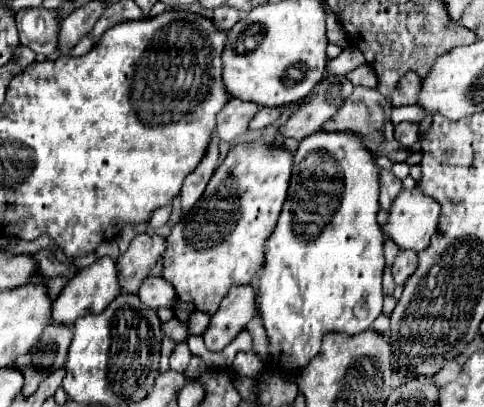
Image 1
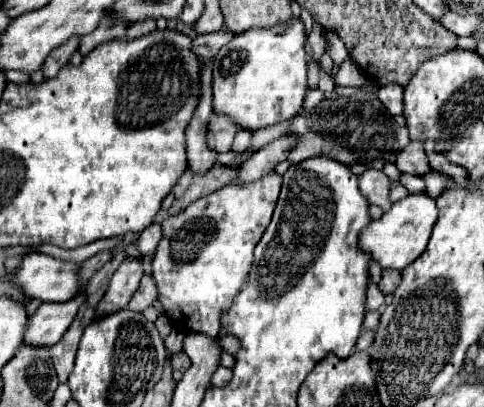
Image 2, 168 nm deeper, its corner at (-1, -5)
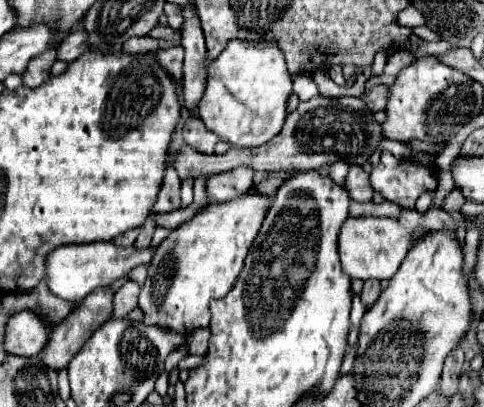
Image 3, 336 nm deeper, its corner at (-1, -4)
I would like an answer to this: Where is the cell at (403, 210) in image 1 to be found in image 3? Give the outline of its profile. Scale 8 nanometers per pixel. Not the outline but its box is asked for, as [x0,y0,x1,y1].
[339,207,457,281]

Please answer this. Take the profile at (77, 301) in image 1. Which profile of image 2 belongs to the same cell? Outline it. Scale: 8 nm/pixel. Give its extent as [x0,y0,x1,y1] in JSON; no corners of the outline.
[25,294,83,346]

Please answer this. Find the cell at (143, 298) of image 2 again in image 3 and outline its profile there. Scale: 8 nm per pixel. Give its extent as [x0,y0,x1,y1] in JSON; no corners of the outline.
[113,281,141,317]

